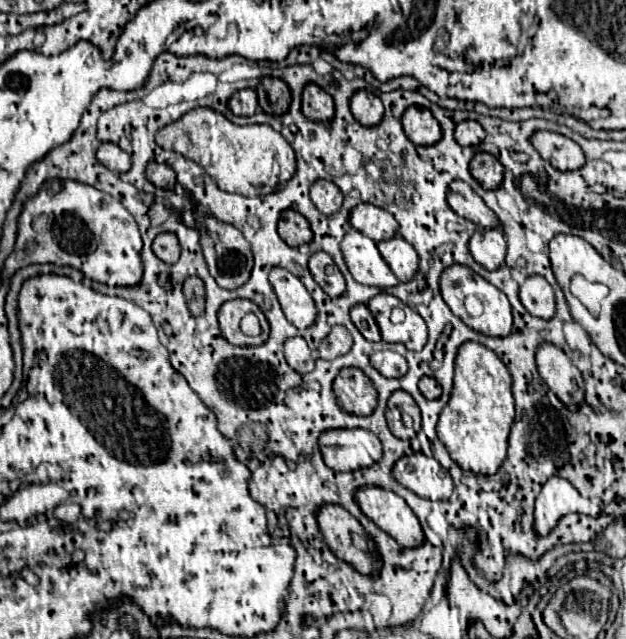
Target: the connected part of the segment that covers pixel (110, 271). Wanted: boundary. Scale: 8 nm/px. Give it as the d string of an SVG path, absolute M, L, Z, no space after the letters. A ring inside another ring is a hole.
M63 180L63 188L59 194L51 194L47 188L41 188L31 200L27 200L21 216L19 216L19 230L17 230L17 250L29 252L27 264L59 264L59 266L71 266L83 272L87 278L107 284L107 286L135 286L143 278L143 264L141 264L141 234L137 228L135 218L129 214L129 210L113 196L75 182L75 180ZM47 216L45 230L39 230L35 222Z

